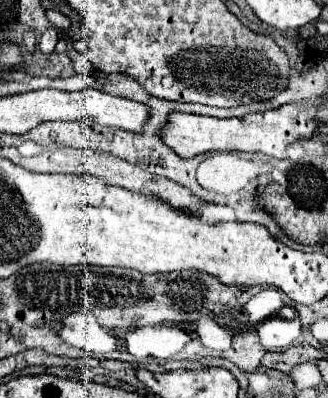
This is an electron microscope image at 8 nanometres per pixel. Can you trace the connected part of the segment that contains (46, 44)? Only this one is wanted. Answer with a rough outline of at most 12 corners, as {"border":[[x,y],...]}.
{"border":[[54,28],[42,32],[40,50],[52,54],[58,32]]}

